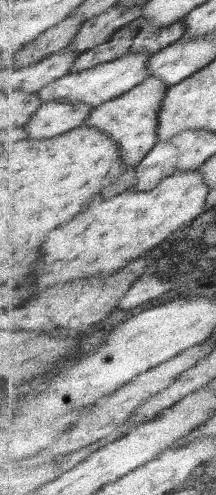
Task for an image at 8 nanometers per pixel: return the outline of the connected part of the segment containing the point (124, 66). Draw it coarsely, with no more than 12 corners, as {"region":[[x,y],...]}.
{"region":[[149,53],[67,73],[42,104],[94,109],[145,82]]}

